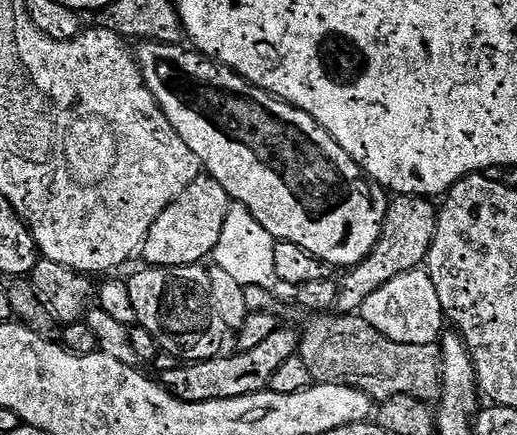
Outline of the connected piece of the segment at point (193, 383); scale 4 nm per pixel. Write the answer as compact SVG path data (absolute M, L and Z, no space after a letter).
M278 328L270 332L270 336L262 340L262 344L249 350L232 352L232 355L224 352L201 362L176 364L173 370L165 372L162 385L183 402L214 401L258 393L271 383L274 372L278 370L278 364L290 360L297 353L299 345L300 335L295 329L292 331Z

